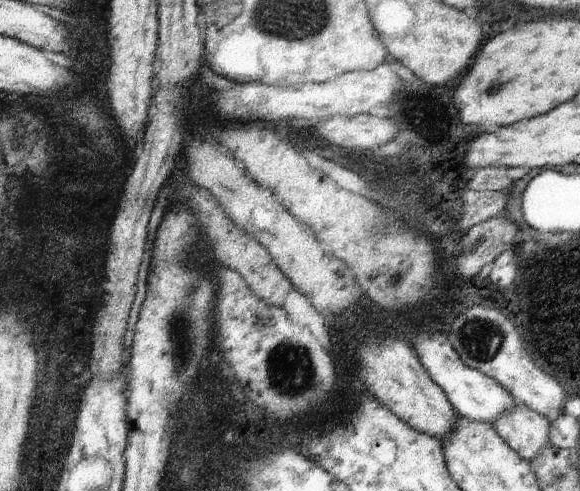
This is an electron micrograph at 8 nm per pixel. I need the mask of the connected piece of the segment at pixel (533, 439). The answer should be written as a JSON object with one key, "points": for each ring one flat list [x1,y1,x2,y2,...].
{"points":[[521,403,501,412,492,425,497,434,526,461,535,458,543,447,549,445,550,420]]}

